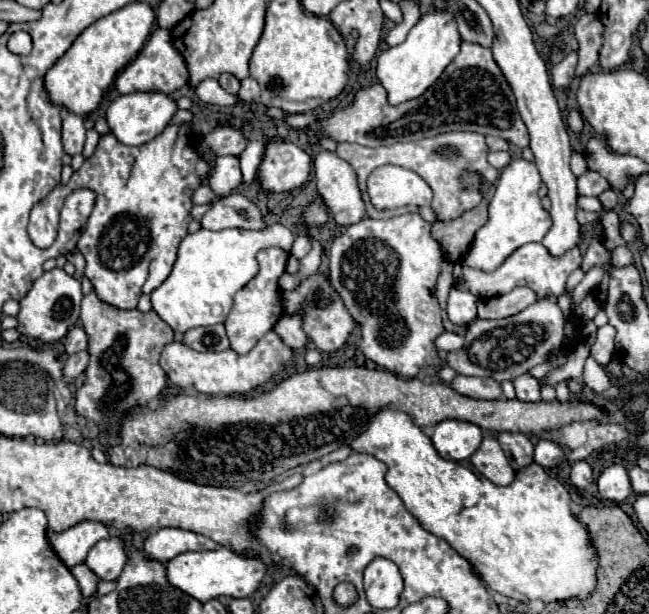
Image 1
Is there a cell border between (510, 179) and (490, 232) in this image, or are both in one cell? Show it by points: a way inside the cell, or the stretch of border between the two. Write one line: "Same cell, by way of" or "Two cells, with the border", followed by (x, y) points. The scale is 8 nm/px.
Same cell, by way of (516, 220)

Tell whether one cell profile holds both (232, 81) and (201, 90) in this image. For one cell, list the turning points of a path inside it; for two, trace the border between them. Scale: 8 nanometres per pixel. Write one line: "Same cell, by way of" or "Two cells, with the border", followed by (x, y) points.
Two cells, with the border (217, 79), (217, 81), (220, 83), (220, 86), (226, 92), (228, 92), (228, 94), (237, 95)

